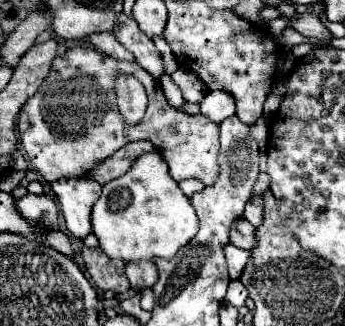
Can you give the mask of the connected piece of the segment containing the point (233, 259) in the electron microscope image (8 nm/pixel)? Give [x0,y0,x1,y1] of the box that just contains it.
[225,246,249,280]

